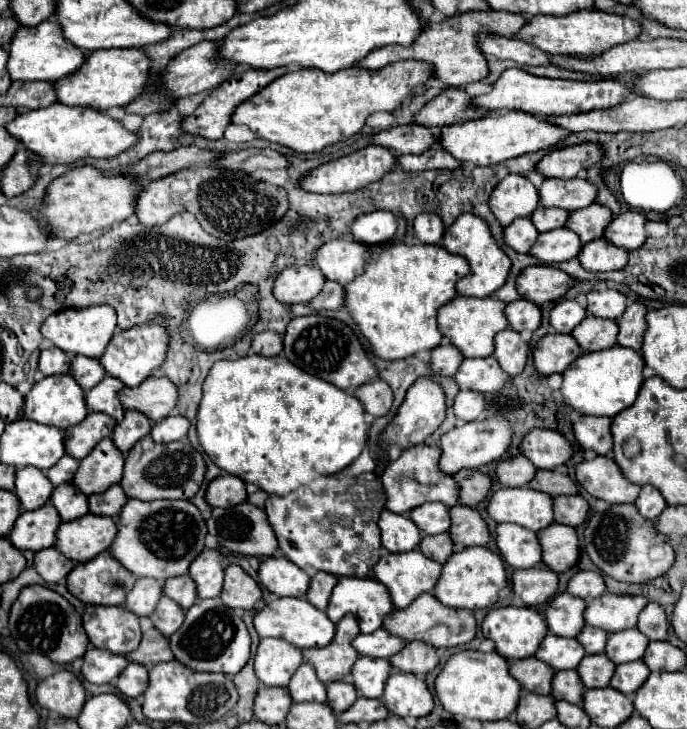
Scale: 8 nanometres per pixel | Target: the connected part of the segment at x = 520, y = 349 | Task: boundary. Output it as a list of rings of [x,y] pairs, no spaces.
[[[503,330],[495,336],[495,360],[499,362],[501,370],[509,376],[517,376],[523,372],[527,356],[529,356],[529,344],[519,338],[513,330]]]

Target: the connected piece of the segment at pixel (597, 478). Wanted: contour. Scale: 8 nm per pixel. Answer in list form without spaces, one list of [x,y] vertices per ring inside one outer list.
[[[597,456],[577,464],[575,480],[593,498],[605,500],[609,504],[631,504],[641,490],[641,486],[625,480],[615,460],[609,456]]]

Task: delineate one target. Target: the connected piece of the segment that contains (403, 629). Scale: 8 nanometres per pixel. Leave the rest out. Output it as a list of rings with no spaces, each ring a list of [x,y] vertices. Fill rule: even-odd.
[[[419,594],[407,608],[393,610],[389,616],[385,616],[383,628],[387,632],[391,632],[393,636],[403,638],[405,642],[419,640],[433,648],[453,648],[453,646],[465,644],[465,642],[473,640],[475,630],[477,630],[473,612],[445,608],[433,594]],[[415,636],[423,636],[423,638],[415,638]]]

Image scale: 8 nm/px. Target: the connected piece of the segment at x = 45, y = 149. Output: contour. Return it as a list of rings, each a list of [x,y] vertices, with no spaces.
[[[51,104],[39,110],[27,110],[7,124],[11,136],[19,138],[23,146],[35,152],[47,164],[65,164],[79,158],[113,158],[119,152],[139,142],[139,134],[127,130],[119,120],[91,108],[91,106],[67,106]]]

